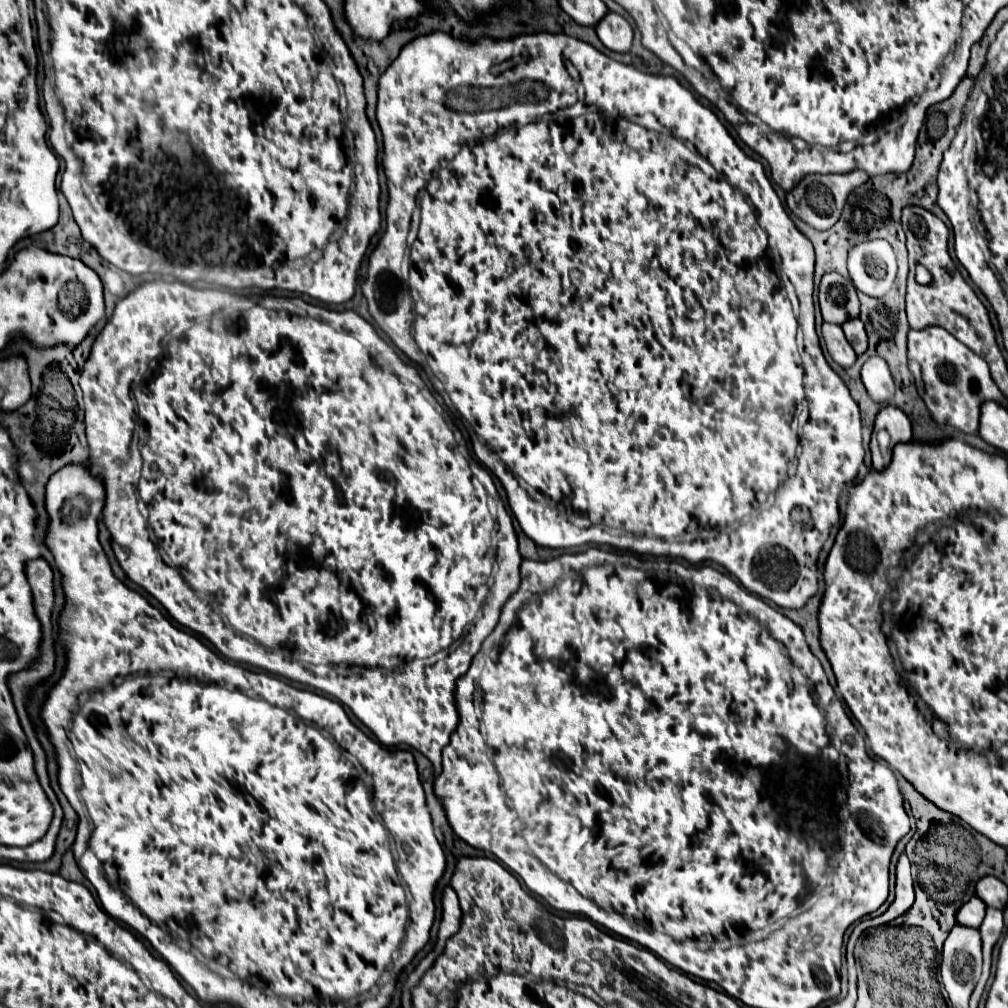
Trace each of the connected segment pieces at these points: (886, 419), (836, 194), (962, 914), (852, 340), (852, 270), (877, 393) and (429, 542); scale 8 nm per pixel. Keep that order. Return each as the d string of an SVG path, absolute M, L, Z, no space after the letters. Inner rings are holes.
M886 405L880 409L876 415L876 427L874 429L886 429L890 433L890 445L894 447L896 443L910 441L912 439L912 423L908 415L896 407L896 405Z
M860 169L842 173L842 175L806 175L792 191L786 193L786 205L796 217L806 221L814 229L824 231L824 229L830 229L840 219L840 213L844 209L844 203L850 191L860 187L866 181L868 181L868 175L866 171L860 171Z
M972 897L968 903L964 903L956 915L958 923L960 925L966 925L966 927L980 927L982 925L982 919L984 919L984 913L986 913L986 903L980 899L980 897Z
M856 317L856 319L848 319L842 323L842 329L846 333L846 339L848 343L852 345L852 349L862 355L866 349L868 349L868 337L866 337L866 329L864 329L864 323Z
M874 239L854 245L848 251L848 275L858 291L882 297L896 277L896 255L888 241Z
M870 357L862 365L862 383L878 403L888 403L894 397L894 381L888 363L882 357Z
M150 281L150 283L142 283L142 285L138 285L138 287L136 287L136 289L134 289L134 291L130 291L130 293L128 293L128 295L126 295L126 297L124 297L124 299L122 299L122 301L118 301L118 305L116 305L116 309L114 309L114 313L112 313L112 315L110 315L110 319L108 319L108 321L106 321L106 325L104 325L104 329L102 329L102 333L100 333L100 335L98 335L98 337L96 337L96 341L94 341L94 345L92 345L92 351L90 351L90 357L88 357L88 359L86 359L86 363L84 363L84 371L82 371L82 377L80 377L80 387L82 387L82 391L84 391L84 411L86 411L86 415L84 415L84 421L86 421L86 437L88 437L88 445L90 445L90 461L92 461L92 471L94 471L94 473L100 473L100 475L102 475L102 477L104 477L104 485L106 485L106 505L104 505L104 523L106 523L106 527L108 527L108 531L110 531L110 535L112 535L112 549L114 549L114 553L116 553L116 559L118 559L118 563L120 563L120 565L122 565L122 569L124 569L124 571L126 571L126 575L128 575L128 577L130 577L130 579L132 579L132 581L134 581L134 583L136 583L136 585L140 585L140 587L142 587L142 589L146 589L146 591L148 591L148 593L150 593L150 595L152 595L152 597L156 597L156 599L158 599L158 601L160 601L160 603L162 603L162 605L164 605L164 609L166 609L166 611L168 611L168 613L170 613L170 615L172 615L172 617L174 617L174 619L176 619L176 621L178 621L178 623L180 623L180 625L182 625L182 626L184 626L184 627L186 627L186 629L189 629L189 630L190 630L190 631L191 631L191 632L192 632L192 633L194 633L194 634L196 634L196 635L197 635L197 636L198 636L198 637L199 637L199 639L200 639L200 641L203 641L203 640L204 640L204 639L205 639L205 640L206 640L206 641L207 641L207 642L208 642L208 643L209 643L209 646L208 646L208 647L209 647L209 648L211 648L211 649L212 649L212 650L213 650L213 651L214 651L214 652L215 652L215 653L217 653L217 654L218 654L218 655L219 655L219 656L220 656L220 657L222 657L222 658L223 658L223 659L224 659L224 660L225 660L225 661L228 661L228 663L232 663L232 665L238 665L238 667L244 667L244 669L248 669L248 671L254 671L254 673L268 673L268 675L272 675L272 677L278 677L278 679L282 679L282 681L286 681L286 683L288 683L288 685L292 685L292 687L296 687L296 689L308 689L308 691L311 691L311 688L312 688L312 687L313 687L313 691L314 691L314 693L318 693L318 695L324 695L324 697L328 697L328 699L332 699L332 701L336 701L336 703L340 703L340 707L342 707L342 709L344 709L344 706L345 706L345 710L344 710L344 712L346 712L346 714L347 714L347 708L348 708L348 709L349 709L349 717L348 717L348 718L349 718L349 719L350 719L350 721L352 721L352 720L351 720L351 718L352 718L352 717L353 717L353 719L355 719L355 718L357 718L357 719L359 719L359 721L357 721L357 723L354 723L354 725L356 725L356 727L358 727L358 729L360 729L360 730L361 730L361 731L362 731L362 732L363 732L363 733L364 733L364 734L365 734L365 735L366 735L366 736L367 736L367 737L370 737L370 739L372 739L372 740L374 740L374 739L375 739L375 740L376 740L376 741L377 741L377 742L378 742L378 743L380 743L380 744L381 744L381 745L408 745L408 747L414 747L414 749L416 749L416 751L420 751L420 753L422 753L422 755L426 755L426 757L428 757L428 759L430 759L430 761L432 761L432 765L433 765L433 767L434 767L434 777L437 777L437 776L438 776L438 775L439 775L439 774L440 774L440 773L441 773L441 770L442 770L442 767L441 767L441 761L442 761L442 749L444 749L444 747L446 747L446 745L448 745L448 741L450 741L450 735L452 735L452 731L454 731L454 727L456 727L456 723L458 723L458 711L454 711L454 683L456 683L456 679L460 679L460 677L462 677L462 675L464 675L464 673L466 673L466 671L468 671L468 667L470 667L470 661L472 661L472 657L474 657L474 655L476 655L476 653L478 653L478 649L480 649L480 643L482 643L482 641L484 641L484 639L486 639L486 637L484 637L484 635L490 635L490 631L492 631L492 629L494 629L494 625L496 625L496 623L498 623L498 615L500 615L500 613L498 613L498 609L502 609L502 605L504 605L504 603L506 603L506 599L508 599L508 597L510 597L510 595L512 595L512 593L514 593L514 591L516 591L516 589L518 589L518 583L520 583L520 573L518 573L518 569L520 569L520 563L522 563L522 557L520 557L520 553L518 553L518 539L516 539L516 531L514 531L514 525L512 525L512 517L510 517L510 515L508 515L508 513L506 513L506 509L504 509L504 505L502 505L502 501L500 501L500 497L498 497L498 495L496 495L496 493L494 493L494 491L492 491L492 497L494 497L494 501L496 501L496 511L498 511L498 513L496 513L496 527L494 527L494 519L490 519L490 511L488 511L488 505L486 505L486 489L484 489L484 487L482 487L482 485L480 485L480 483L478 483L478 481L476 481L476 479L474 479L474 477L472 477L472 471L470 471L470 465L468 465L468 461L466 461L466 459L464 459L464 457L462 457L462 455L460 455L460 453L458 453L458 451L456 451L456 441L454 441L454 435L452 435L452 431L450 431L450 429L448 429L448 425L446 425L446 421L444 421L444 419L442 419L442 415L440 415L440 413L438 413L438 411L436 411L436 409L434 409L434 407L432 407L432 405L430 405L430 403L428 403L428 401L426 401L426 399L424 399L424 395L422 395L422 393L420 393L420 385L416 385L416 383L414 383L414 373L412 373L412 371L414 371L414 369L412 369L412 367L410 367L410 365L406 365L406 363L402 363L402 361L400 361L400 359L398 359L398 357L396 357L396 355L394 355L394 351L392 351L392 349L390 349L390 347L388 347L388 345L386 345L386 343L384 343L384 341L382 341L382 339L380 339L380 337L376 337L376 333L372 333L372 325L370 325L370 323L368 323L368 327L366 327L366 321L364 321L364 319L362 319L362 317L360 317L360 315L356 315L356 313L354 313L354 311L342 311L342 313L338 313L338 311L328 311L328 309L322 309L322 307L312 307L312 305L308 305L308 303L300 303L300 307L302 307L302 309L304 309L304 311L306 311L306 313L308 313L308 315L298 315L298 313L288 313L288 299L290 299L290 300L292 300L292 299L294 299L294 298L297 298L297 297L284 297L284 299L283 299L283 300L282 300L282 303L283 303L283 304L284 304L284 306L285 306L285 310L286 310L286 311L268 311L268 309L264 309L264 307L260 307L260 305L259 305L259 304L255 304L255 305L254 305L254 307L252 307L252 309L246 309L246 311L240 311L240 313L239 313L239 312L237 312L237 308L236 308L236 309L235 309L235 308L226 308L226 305L228 305L228 307L234 307L234 304L235 304L235 305L238 305L238 306L239 306L239 305L241 305L241 304L240 304L240 297L239 297L239 295L236 295L236 294L234 294L234 293L232 293L232 294L231 294L231 295L230 295L230 293L224 293L224 291L218 291L218 289L196 289L196 287L190 287L190 285L186 285L186 283L180 283L180 281L174 281L174 283L166 283L166 281ZM136 415L138 415L138 417L140 417L140 437L138 437L138 445L140 445L140 453L142 453L142 459L144 459L144 467L142 467L142 477L140 477L140 483L138 483L138 493L140 493L140 497L142 497L142 499L144 499L144 501L146 501L146 503L148 503L148 511L150 511L150 519L146 519L146 517L144 517L144 515L142 515L142 513L140 513L140 509L138 509L138 501L140 501L140 499L138 499L138 493L136 493L136 483L134 483L134 481L130 481L130 471L128 471L128 463L130 463L130 443L132 443L132 435L134 435L134 427L136 427ZM150 529L152 529L152 533L154 533L154 537L156 537L156 539L158 539L158 545L160 545L160 547L162 547L162 549L164 549L164 551L166 551L166 553L168 553L168 557L170 557L170 559L172 559L172 563L174 563L174 567L176 567L176 569L178 569L178 571L180 571L180 575L182 575L182 577L184 577L184 579L186 579L186 581L184 581L184 579L182 579L182 577L180 577L180 575L178 575L178 571L176 571L176 569L174 569L174 567L168 567L168 565L166 565L166 563L164 563L164 561L160 561L160 551L158 551L158 547L156 547L156 545L154 545L154 543L152 543L152 539L150 539ZM492 529L494 529L494 533L492 533L492 549L494 549L494 563L493 563L493 571L492 571L492 555L490 555L490 531L492 531ZM456 639L461 639L461 643L460 643L460 647L456 647L456 649L454 649L454 651L452 651L452 653L450 653L450 655L448 655L448 657L446 657L446 659L440 659L440 661L436 661L436 663L432 663L432 659L430 659L430 657L432 657L432 655L436 655L436 653L438 653L438 651L442 651L442 649L448 649L448 647L450 647L450 645L452 645L452 643L454 643L454 641L456 641ZM308 665L326 665L326 667L330 667L330 671L328 671L328 675L324 675L324 677L320 677L320 675L316 675L316 673L314 673L314 671L310 671L310 669L308 669ZM414 703L424 703L424 707L422 707L422 709L414 709Z

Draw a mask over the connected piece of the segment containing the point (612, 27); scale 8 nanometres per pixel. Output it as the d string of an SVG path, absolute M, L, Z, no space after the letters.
M608 13L606 19L602 19L602 23L598 23L596 33L600 37L600 41L616 53L628 53L630 45L632 45L632 27L630 23L618 15L618 13Z

